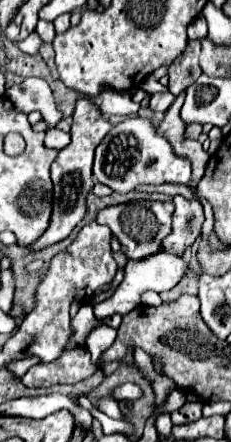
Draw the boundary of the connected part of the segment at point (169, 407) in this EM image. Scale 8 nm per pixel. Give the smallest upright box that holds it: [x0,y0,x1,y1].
[163,389,187,411]

